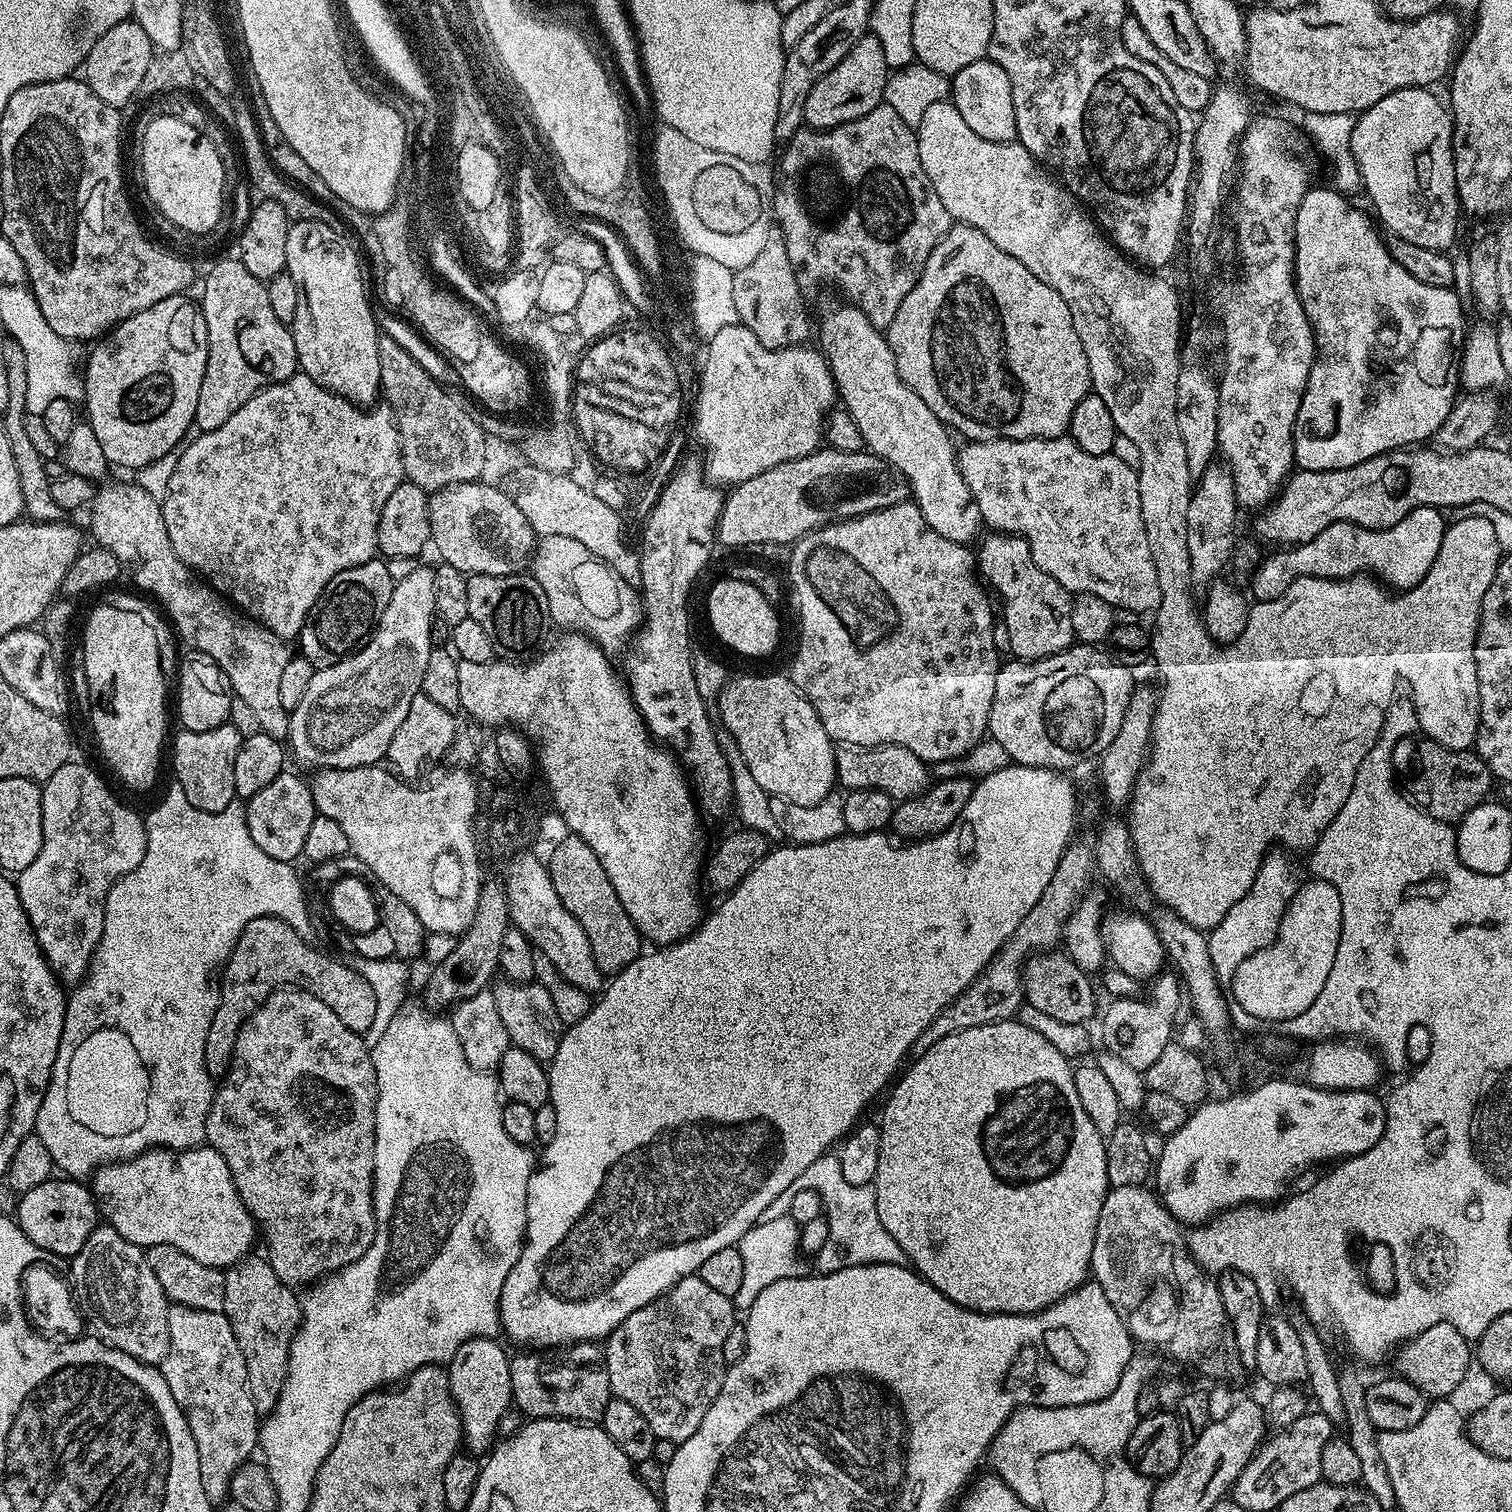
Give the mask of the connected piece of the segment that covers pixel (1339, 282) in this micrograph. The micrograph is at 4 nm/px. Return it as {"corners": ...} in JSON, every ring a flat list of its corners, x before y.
{"corners":[[1316,186,1309,187,1308,193,1302,198,1302,202,1298,206,1298,214,1296,215,1296,221,1294,222,1294,250,1296,251,1296,293,1300,296,1300,302,1304,307,1304,313,1310,326,1312,327,1312,333,1316,336,1316,360,1312,363,1312,369,1310,370,1310,378,1306,382,1306,390,1302,394,1302,402,1298,406,1298,416,1296,418,1296,425,1292,431,1292,437,1294,438,1294,458,1296,459,1295,467,1300,470,1342,470,1343,468,1349,468,1350,466,1358,466,1358,462,1366,462,1370,458,1380,456,1383,452,1394,452,1397,450,1407,449,1409,446,1419,445,1427,438,1435,437,1437,430,1442,426,1442,422,1446,422,1446,418,1450,414,1453,404,1458,399,1458,391,1461,387,1460,383,1460,370,1454,363,1459,361,1460,353,1464,347,1464,333,1466,331,1466,323,1464,324,1464,312,1460,309,1460,296,1456,293,1456,290,1452,288,1439,288,1438,286,1426,286,1426,282,1418,282,1418,278,1414,278,1414,274,1408,273,1403,266,1398,266,1398,262,1394,262,1394,258,1388,252,1385,237,1380,237,1381,229,1374,223,1373,217,1363,212,1360,208,1355,208,1353,201,1347,196,1343,196,1341,192,1336,191,1331,186,1325,186,1325,188,1316,188]]}

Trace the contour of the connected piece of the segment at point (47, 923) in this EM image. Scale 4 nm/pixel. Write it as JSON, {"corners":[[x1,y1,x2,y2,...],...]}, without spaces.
{"corners":[[69,760,60,766,43,783,41,792,43,840,34,862,42,862,46,870,46,898,42,900,42,904,25,904,23,910,57,980,65,985,75,986,84,979,88,961,101,940,106,894,116,880,134,870,134,866,124,868,124,828,128,824,130,830,130,822,124,822,124,818,120,818,120,812,127,812,130,806,119,801,106,788,105,782,96,771,75,760]]}

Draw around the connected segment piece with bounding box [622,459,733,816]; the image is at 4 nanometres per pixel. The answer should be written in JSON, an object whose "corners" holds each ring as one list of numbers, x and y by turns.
{"corners":[[699,459,686,461,684,472,679,472,677,471,664,485,643,525,644,549,640,548,638,552,641,562,638,591,642,597,644,618,634,636,636,652,629,651,623,657,625,660,622,676,628,685,628,691,632,693,636,709,648,728,649,736,653,741,671,750,686,769,701,813,708,815,709,812,712,816,720,816,727,808,729,810,733,807,731,772,722,750,719,749,718,739,715,738,717,729,712,726,712,720,708,717,709,705,698,692,694,680,694,648,691,638,688,637,688,591,691,590,692,583,699,578,700,571,707,566,708,559,712,556,712,543,717,543,716,524,720,521,720,512,724,508,725,493,717,485,706,482]]}

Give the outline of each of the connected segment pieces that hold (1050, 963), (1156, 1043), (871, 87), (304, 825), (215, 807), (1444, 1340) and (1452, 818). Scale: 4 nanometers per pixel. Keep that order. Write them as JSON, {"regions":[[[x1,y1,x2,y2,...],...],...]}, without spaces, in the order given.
{"regions":[[[1063,951,1038,952,1029,956,1028,961,1024,964,1024,999,1027,1004,1034,1006,1034,1010,1042,1010,1042,1014,1046,1014,1046,1018,1084,1026,1096,1012,1096,992,1088,980,1091,980,1089,973,1080,969]],[[1168,970,1156,976,1150,987,1156,995,1156,1000,1146,998,1113,999,1104,1012,1104,1045,1107,1051,1113,1052,1122,1058,1134,1070,1145,1072,1162,1055,1168,1044,1174,1040,1174,1024,1172,1015,1180,1008,1182,1002,1182,983,1175,971]],[[873,34,863,36,834,70,818,82,814,82,814,90,806,98,804,124,812,130,837,128,848,124,851,120,870,114,879,104,885,103,884,91,890,75,890,69,883,54,882,45]],[[291,770,280,772,278,778,274,778,274,782,258,790,258,794,247,797,244,813,250,838,254,838,258,850,270,854,270,858,275,860,289,862,296,862,296,859,299,861,303,857,306,837,318,814,314,806,311,783,307,779,295,776]],[[229,722,222,726,214,726,214,730,198,730,197,732,180,730,177,733,176,741,172,744,172,768,176,771,176,776,174,776,175,783,180,784,182,786,182,794,186,794,186,802,190,802,190,806,194,806,203,812,221,812,226,810,226,806,230,806,230,802,237,799,236,791,234,790,234,758,238,758,238,750,242,739,238,734,238,730]],[[1435,1324,1430,1330,1422,1330,1413,1340,1406,1340,1395,1349,1395,1371,1410,1381,1419,1392,1429,1398,1448,1398,1452,1391,1468,1376,1468,1367,1473,1367,1474,1352,1464,1333,1449,1324]],[[1427,738,1421,741,1416,748,1416,781,1412,784,1412,792,1410,791,1411,799,1417,808,1423,808,1435,820,1455,825,1466,814,1470,814,1474,806,1489,799,1488,791,1494,785,1492,772,1475,751,1459,752]]]}

